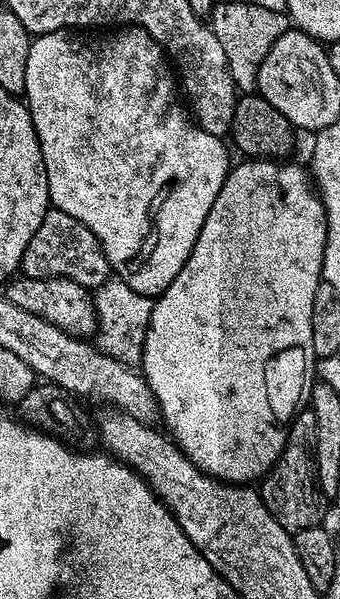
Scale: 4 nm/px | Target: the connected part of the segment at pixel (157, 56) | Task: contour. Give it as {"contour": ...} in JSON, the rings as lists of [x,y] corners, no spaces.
{"contour":[[[118,27],[113,31],[102,31],[99,37],[86,37],[85,32],[71,31],[69,28],[57,29],[51,33],[39,33],[31,40],[30,50],[28,51],[28,67],[24,67],[24,87],[26,88],[24,100],[26,107],[32,115],[32,123],[36,127],[36,135],[40,139],[40,151],[44,159],[44,167],[48,175],[48,191],[50,192],[50,204],[55,209],[64,211],[64,215],[72,215],[72,219],[76,219],[80,223],[84,223],[84,227],[88,227],[88,231],[92,231],[92,235],[96,235],[96,239],[100,243],[100,247],[104,251],[104,255],[108,259],[113,276],[117,280],[128,283],[128,287],[132,287],[132,291],[140,291],[140,295],[156,299],[165,289],[172,283],[172,279],[176,279],[176,275],[180,275],[180,267],[184,267],[184,263],[188,263],[188,255],[192,255],[192,247],[196,243],[196,235],[200,235],[200,227],[204,227],[204,219],[208,219],[208,211],[212,211],[212,203],[216,203],[216,195],[220,195],[220,187],[224,187],[226,176],[230,174],[232,168],[232,160],[226,154],[226,141],[216,135],[208,135],[208,131],[204,131],[198,126],[197,121],[188,112],[187,106],[174,98],[174,89],[176,93],[176,73],[172,68],[171,62],[168,60],[165,49],[156,43],[156,39],[152,39],[152,35],[148,35],[148,31],[137,27]]]}

